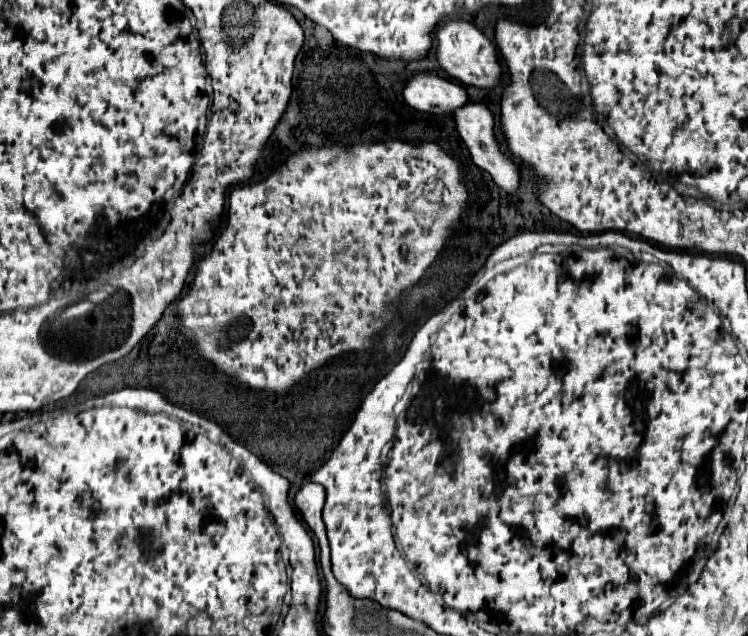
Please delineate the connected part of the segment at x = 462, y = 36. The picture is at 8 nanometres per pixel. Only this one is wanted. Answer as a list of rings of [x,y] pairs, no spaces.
[[[448,20],[436,30],[436,62],[452,78],[478,88],[494,88],[496,80],[502,74],[494,44],[466,20]]]

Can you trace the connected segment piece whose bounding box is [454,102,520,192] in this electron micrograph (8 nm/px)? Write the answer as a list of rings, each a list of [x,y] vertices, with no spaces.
[[[468,102],[462,108],[456,108],[454,110],[454,120],[456,120],[456,128],[458,128],[464,144],[470,150],[472,162],[478,168],[486,170],[492,176],[492,180],[502,190],[516,192],[518,190],[518,184],[520,184],[520,166],[512,158],[508,158],[504,152],[500,152],[498,140],[494,136],[494,118],[492,118],[492,112],[486,108],[486,104],[482,104],[482,102]]]

